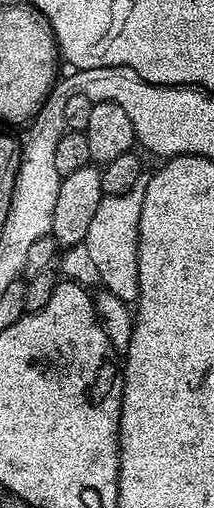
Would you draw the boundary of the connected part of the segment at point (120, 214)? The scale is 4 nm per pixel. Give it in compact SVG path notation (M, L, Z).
M138 187L123 195L102 196L95 219L87 227L83 244L101 272L100 284L110 290L119 291L129 299L137 293L137 252L139 251L139 215L143 211L144 188Z

